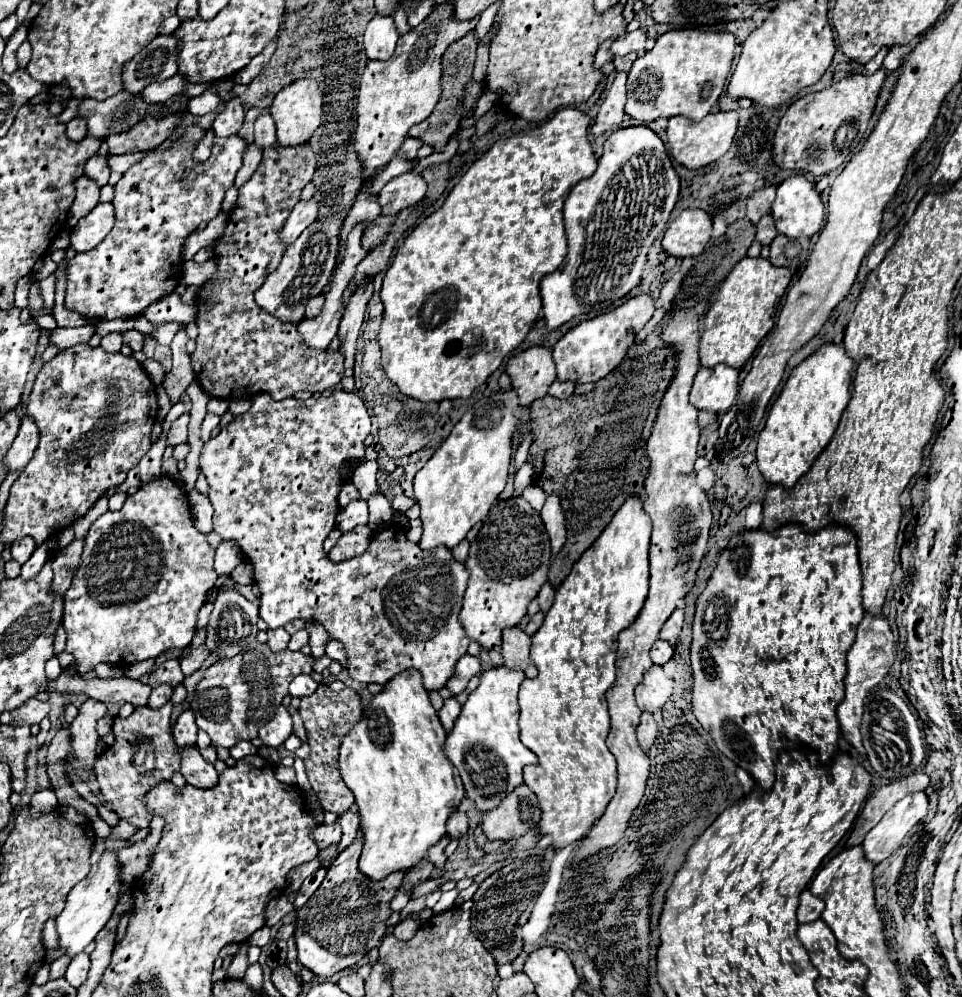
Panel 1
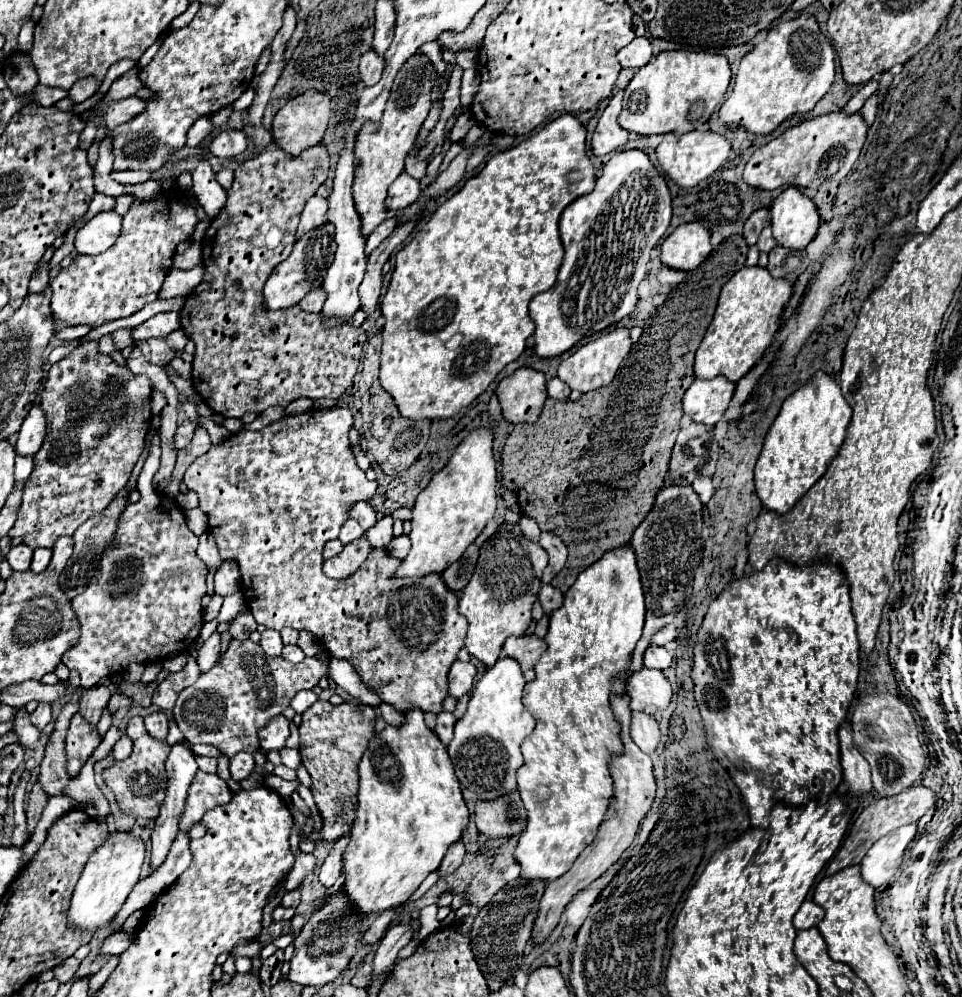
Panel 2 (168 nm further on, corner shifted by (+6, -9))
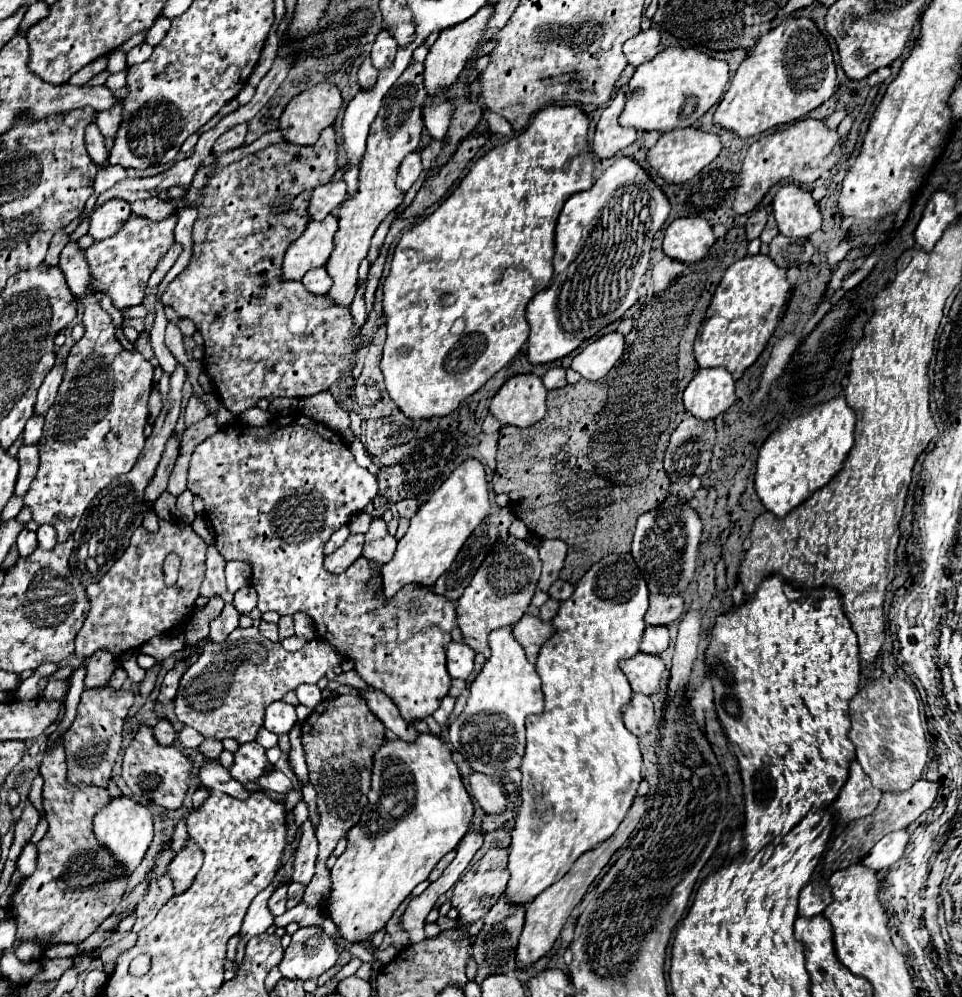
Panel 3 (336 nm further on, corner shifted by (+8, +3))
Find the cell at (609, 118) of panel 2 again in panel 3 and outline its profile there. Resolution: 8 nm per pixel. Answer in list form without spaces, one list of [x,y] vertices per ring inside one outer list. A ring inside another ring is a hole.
[[[617,91],[617,95],[609,101],[609,107],[603,111],[603,115],[597,123],[593,151],[599,159],[615,157],[621,149],[633,145],[637,139],[635,129],[623,129],[619,125],[619,115],[621,115],[623,107],[625,107],[625,95],[623,95],[623,91]]]

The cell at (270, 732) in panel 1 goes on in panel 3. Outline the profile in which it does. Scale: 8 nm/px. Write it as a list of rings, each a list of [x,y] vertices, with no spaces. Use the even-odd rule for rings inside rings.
[[[275,701],[267,707],[265,729],[269,729],[271,733],[275,733],[275,735],[289,733],[291,727],[295,725],[295,721],[297,721],[297,713],[295,713],[293,705],[289,705],[285,701]]]

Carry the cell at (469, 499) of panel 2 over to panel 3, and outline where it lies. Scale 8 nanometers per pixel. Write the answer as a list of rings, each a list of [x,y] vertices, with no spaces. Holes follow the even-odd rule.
[[[469,459],[451,477],[435,491],[425,505],[419,507],[417,515],[411,519],[411,527],[405,537],[397,545],[395,557],[383,565],[383,593],[385,599],[391,601],[399,589],[405,585],[421,585],[433,587],[435,581],[451,567],[457,553],[461,551],[467,537],[473,529],[489,515],[489,493],[485,469],[479,461]]]

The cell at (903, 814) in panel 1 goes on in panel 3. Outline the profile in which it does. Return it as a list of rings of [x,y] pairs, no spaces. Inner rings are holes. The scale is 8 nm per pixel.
[[[905,829],[895,831],[895,833],[887,833],[881,841],[875,843],[875,847],[871,849],[871,853],[861,863],[865,867],[873,869],[873,871],[889,869],[895,861],[901,859],[907,841],[909,841],[909,833]]]

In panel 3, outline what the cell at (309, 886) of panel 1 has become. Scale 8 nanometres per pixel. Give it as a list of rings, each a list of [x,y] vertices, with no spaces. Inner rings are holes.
[[[287,885],[279,887],[273,897],[269,899],[269,911],[277,917],[277,915],[283,915],[285,913],[285,901],[287,901]]]

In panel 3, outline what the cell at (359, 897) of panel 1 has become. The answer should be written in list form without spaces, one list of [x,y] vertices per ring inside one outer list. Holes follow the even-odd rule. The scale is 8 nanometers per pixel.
[[[301,927],[285,949],[279,971],[285,979],[317,979],[335,965],[339,949],[319,927]]]

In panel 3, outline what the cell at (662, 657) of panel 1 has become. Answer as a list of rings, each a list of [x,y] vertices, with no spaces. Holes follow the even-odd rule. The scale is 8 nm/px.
[[[647,625],[643,631],[643,639],[641,639],[641,651],[643,653],[651,653],[651,655],[659,655],[669,647],[669,633],[667,627],[661,625]]]

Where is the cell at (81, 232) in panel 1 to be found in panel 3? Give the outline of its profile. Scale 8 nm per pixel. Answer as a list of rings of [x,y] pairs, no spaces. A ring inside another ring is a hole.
[[[111,199],[93,213],[89,235],[93,235],[97,241],[113,237],[121,229],[121,225],[129,219],[129,215],[131,205],[125,199]]]

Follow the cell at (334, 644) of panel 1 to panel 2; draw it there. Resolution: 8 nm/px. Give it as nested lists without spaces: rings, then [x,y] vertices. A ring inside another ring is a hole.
[[[331,657],[331,659],[329,659],[329,677],[331,677],[343,691],[347,691],[349,695],[357,697],[361,703],[373,705],[373,707],[377,707],[377,705],[381,703],[381,699],[379,699],[377,695],[373,695],[373,691],[369,691],[369,689],[361,683],[357,671],[355,671],[347,661],[341,661],[341,659]]]

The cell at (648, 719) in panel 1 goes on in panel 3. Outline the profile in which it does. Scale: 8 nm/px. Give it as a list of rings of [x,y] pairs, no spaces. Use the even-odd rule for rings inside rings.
[[[633,693],[631,703],[623,709],[623,721],[633,735],[645,737],[655,725],[653,701],[643,693]]]

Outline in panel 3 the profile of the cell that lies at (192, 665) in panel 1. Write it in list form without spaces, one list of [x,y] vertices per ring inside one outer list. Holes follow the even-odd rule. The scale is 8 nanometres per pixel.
[[[231,603],[225,605],[223,613],[211,621],[211,641],[223,641],[235,627],[239,627],[239,617],[241,613]]]

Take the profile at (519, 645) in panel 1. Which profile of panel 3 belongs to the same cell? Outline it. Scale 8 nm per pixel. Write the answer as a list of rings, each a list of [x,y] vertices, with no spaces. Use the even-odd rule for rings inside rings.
[[[523,615],[521,621],[513,627],[513,633],[515,633],[515,639],[523,645],[527,659],[535,663],[543,643],[555,635],[555,627],[549,621],[541,621],[539,617]]]

